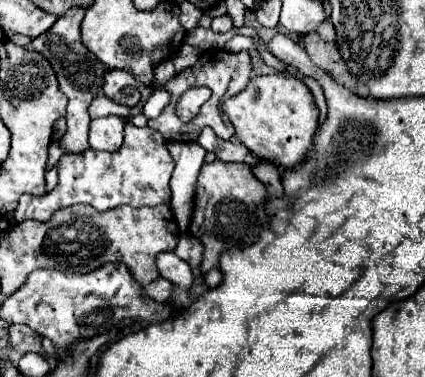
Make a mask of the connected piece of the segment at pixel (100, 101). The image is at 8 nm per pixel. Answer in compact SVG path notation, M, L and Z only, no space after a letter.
M97 95L91 105L89 105L89 115L91 117L105 117L105 115L121 115L121 117L129 117L131 111L125 105L117 105L113 103L109 97L105 95Z

